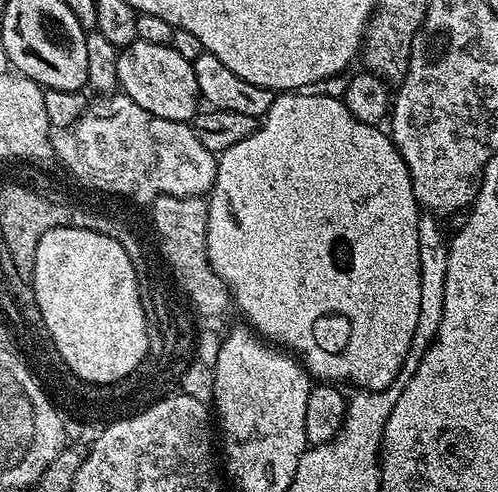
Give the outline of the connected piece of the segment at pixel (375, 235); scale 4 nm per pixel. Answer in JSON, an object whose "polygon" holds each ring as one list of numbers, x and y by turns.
{"polygon":[[302,90,275,95,254,132,235,145,228,146,217,157,218,173,214,178,214,186,208,193,210,213,206,220,204,218,205,257,215,274,226,285,233,307,242,311,243,318,247,320,245,323,261,339,297,354,305,371,319,381,330,382,330,368,344,368,340,374,340,382,355,384,353,387,358,390,379,392,394,382,393,379,406,360,406,353,411,353,414,331,418,325,422,285,418,237,420,205,414,197,408,166,398,153,393,139,381,127,357,120,339,97,337,100,334,96,306,95,310,94]]}

